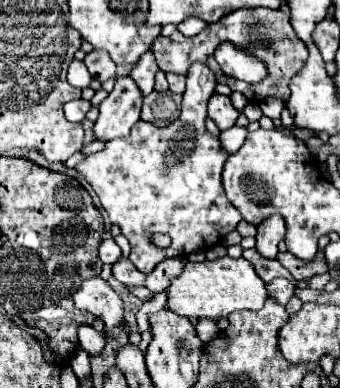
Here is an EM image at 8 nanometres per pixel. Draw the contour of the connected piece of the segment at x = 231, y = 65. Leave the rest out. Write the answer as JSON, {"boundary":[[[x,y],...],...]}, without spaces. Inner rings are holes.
{"boundary":[[[221,42],[215,50],[215,60],[227,76],[245,80],[249,84],[261,82],[269,76],[263,60],[259,60],[255,54],[249,54],[245,48],[235,46],[233,42]]]}

